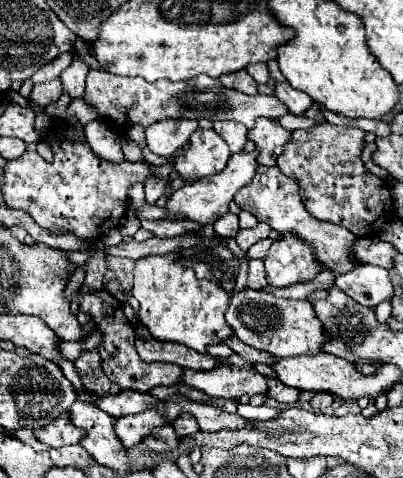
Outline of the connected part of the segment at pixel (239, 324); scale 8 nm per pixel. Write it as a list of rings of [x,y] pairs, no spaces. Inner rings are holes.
[[[244,288],[240,292],[232,292],[230,306],[226,310],[226,322],[244,344],[280,358],[318,354],[320,344],[326,340],[322,324],[308,300],[284,300],[264,290]]]

